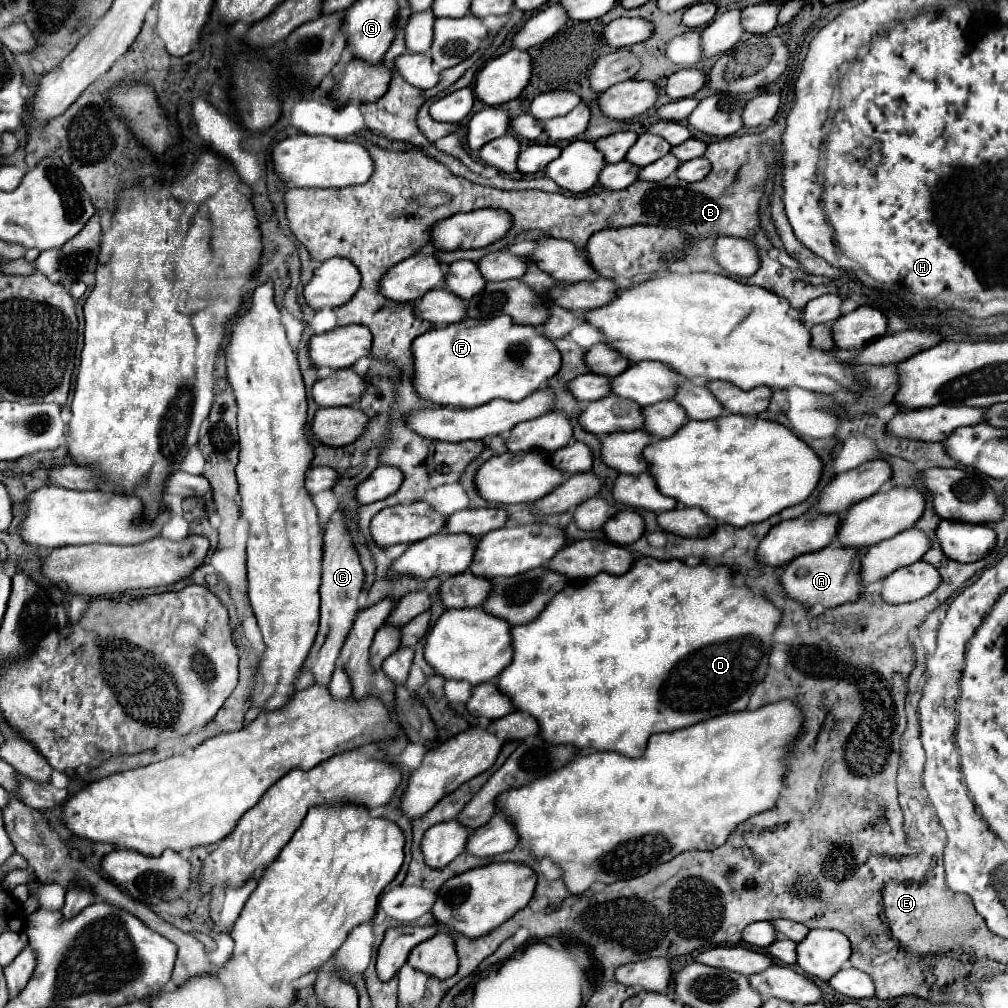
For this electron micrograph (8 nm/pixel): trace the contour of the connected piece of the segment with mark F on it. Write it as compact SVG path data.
M497 315L495 319L463 319L443 329L431 329L413 341L415 355L415 389L423 399L431 399L441 407L471 409L485 405L493 399L521 401L535 393L545 381L549 381L561 367L561 353L547 337L539 335L531 325L517 325L509 315Z

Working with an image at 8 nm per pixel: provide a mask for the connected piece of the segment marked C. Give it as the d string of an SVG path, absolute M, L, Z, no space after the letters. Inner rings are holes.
M339 507L331 515L331 519L325 527L321 589L319 589L319 593L321 593L321 623L319 623L317 639L315 639L311 653L307 657L307 663L303 667L303 673L299 675L299 679L295 683L297 691L305 689L313 683L321 683L321 685L329 683L333 669L335 669L335 661L339 657L339 651L343 649L343 639L347 639L347 631L351 631L353 621L357 617L357 611L359 611L357 599L359 599L359 593L363 591L363 583L365 583L365 571L359 561L359 553L353 545L353 539L349 535L349 529L345 525L345 513Z

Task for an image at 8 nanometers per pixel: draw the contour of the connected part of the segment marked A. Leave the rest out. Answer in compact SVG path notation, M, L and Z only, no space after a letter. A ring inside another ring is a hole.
M829 545L821 551L799 555L785 567L781 575L781 585L791 599L797 599L805 607L813 607L815 603L821 603L823 607L837 607L843 603L853 603L863 593L863 579L861 579L863 553L865 549Z

